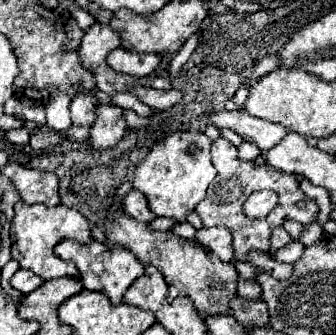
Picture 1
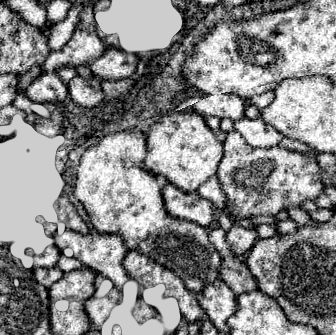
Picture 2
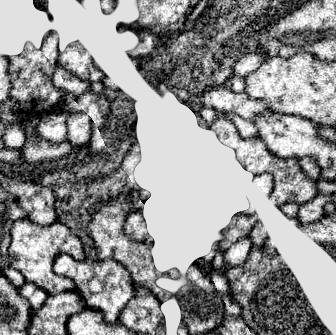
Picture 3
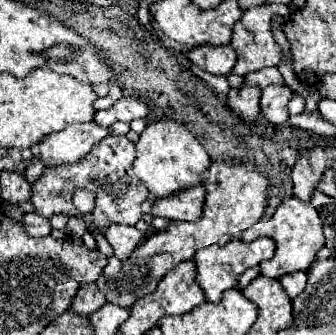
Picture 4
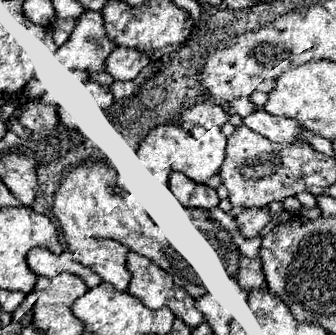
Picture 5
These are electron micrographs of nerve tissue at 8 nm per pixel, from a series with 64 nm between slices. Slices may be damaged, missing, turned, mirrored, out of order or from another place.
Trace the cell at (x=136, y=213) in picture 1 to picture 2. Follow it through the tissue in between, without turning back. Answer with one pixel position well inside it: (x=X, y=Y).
(x=186, y=206)

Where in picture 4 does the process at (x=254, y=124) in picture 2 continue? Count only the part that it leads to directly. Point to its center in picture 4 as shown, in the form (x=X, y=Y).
(x=63, y=148)

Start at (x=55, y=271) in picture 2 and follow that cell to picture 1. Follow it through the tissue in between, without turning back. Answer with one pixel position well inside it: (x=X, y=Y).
(x=25, y=282)

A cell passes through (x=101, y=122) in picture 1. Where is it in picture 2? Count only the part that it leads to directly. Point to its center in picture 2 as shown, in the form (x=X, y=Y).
(x=86, y=92)

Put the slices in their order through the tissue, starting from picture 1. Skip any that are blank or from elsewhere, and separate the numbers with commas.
1, 3, 4, 5, 2

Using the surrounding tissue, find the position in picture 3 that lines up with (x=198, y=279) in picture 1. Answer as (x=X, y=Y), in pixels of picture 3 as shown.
(x=192, y=304)

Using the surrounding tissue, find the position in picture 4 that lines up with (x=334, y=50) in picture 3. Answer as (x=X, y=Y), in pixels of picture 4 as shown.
(x=12, y=66)

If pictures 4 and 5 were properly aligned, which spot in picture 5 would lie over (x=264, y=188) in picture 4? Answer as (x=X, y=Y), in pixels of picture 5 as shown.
(x=64, y=205)

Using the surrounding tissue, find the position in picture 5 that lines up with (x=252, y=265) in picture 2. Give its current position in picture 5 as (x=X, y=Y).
(x=262, y=252)

